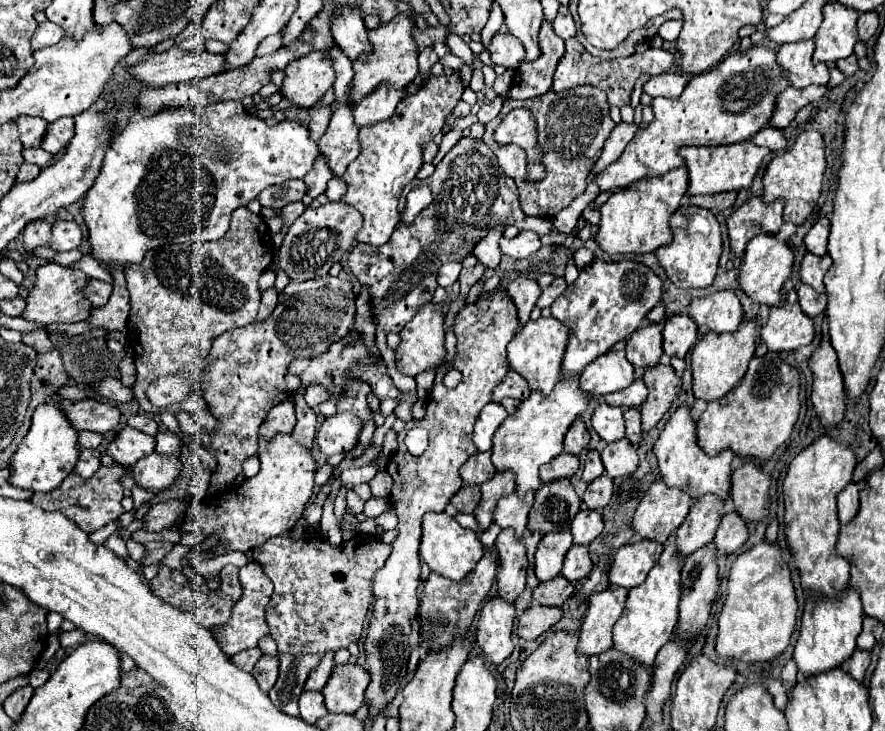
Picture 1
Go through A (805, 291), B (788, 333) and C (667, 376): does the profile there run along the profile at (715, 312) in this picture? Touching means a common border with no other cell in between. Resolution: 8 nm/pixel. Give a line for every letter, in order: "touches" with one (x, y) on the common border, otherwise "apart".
A: apart
B: apart
C: apart

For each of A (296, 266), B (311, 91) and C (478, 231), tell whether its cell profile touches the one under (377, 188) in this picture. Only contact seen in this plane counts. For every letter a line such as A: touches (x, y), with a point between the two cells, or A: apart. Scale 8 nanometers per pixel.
A: touches (358, 212)
B: apart
C: touches (384, 243)

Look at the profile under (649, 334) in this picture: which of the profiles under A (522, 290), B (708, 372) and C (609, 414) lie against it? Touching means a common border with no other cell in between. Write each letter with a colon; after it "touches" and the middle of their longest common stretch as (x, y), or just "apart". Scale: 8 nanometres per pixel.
A: apart
B: apart
C: apart

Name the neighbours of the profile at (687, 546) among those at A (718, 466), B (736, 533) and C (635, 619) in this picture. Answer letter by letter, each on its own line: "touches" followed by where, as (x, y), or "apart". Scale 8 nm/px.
A: touches (713, 495)
B: touches (715, 528)
C: touches (675, 547)

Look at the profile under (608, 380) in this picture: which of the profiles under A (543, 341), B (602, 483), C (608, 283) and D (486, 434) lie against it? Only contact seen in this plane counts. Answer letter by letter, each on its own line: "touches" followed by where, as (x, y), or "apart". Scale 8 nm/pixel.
A: apart
B: apart
C: touches (594, 359)
D: apart

